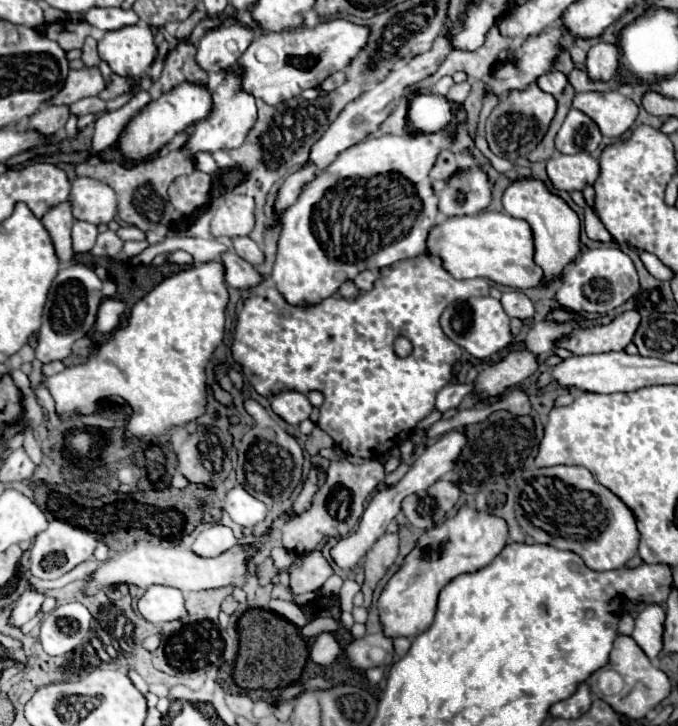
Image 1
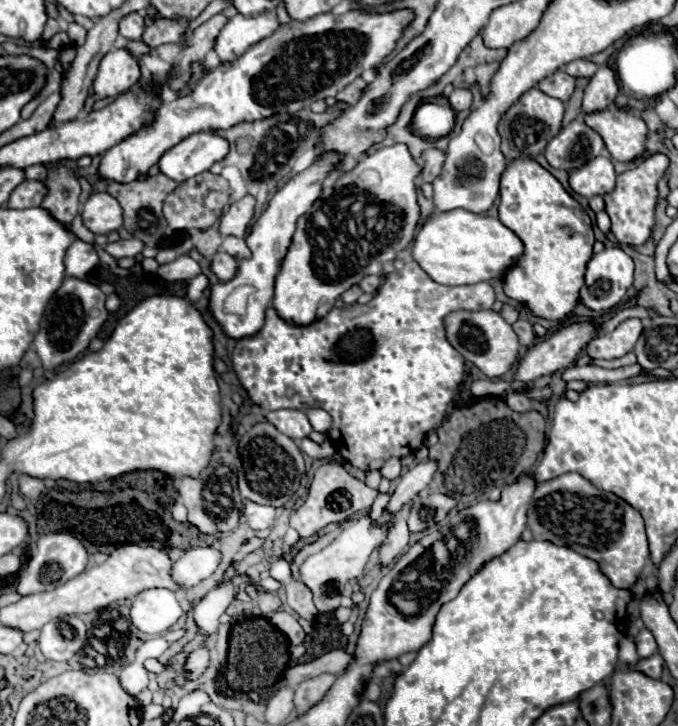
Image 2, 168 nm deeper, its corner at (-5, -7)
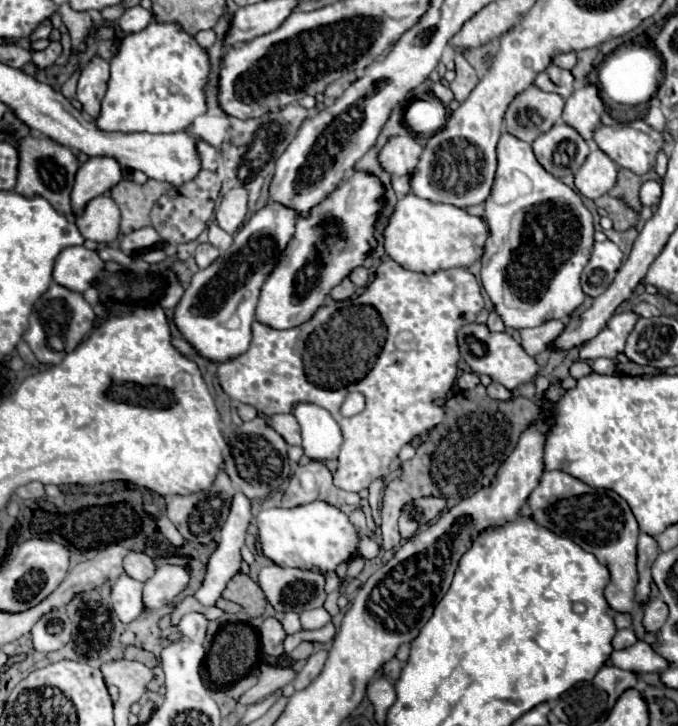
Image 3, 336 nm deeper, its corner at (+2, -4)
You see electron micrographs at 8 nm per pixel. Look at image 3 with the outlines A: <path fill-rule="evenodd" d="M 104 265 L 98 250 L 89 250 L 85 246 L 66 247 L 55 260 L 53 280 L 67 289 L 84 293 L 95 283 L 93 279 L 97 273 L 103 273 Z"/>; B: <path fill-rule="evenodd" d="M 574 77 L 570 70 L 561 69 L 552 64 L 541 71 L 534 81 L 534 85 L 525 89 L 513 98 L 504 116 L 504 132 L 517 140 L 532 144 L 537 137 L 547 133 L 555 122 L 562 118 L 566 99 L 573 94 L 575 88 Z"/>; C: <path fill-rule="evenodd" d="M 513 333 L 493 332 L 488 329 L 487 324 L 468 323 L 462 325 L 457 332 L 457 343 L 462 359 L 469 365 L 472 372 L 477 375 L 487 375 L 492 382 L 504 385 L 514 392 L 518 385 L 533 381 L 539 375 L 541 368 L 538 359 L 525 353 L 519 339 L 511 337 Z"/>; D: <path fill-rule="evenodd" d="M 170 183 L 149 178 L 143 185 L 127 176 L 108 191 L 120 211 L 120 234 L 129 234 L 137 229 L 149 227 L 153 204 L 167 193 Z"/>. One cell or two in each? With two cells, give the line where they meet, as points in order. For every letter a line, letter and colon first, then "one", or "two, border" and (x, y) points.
A: one
B: two, border (534, 84), (543, 90), (556, 92), (565, 100)
C: one
D: one

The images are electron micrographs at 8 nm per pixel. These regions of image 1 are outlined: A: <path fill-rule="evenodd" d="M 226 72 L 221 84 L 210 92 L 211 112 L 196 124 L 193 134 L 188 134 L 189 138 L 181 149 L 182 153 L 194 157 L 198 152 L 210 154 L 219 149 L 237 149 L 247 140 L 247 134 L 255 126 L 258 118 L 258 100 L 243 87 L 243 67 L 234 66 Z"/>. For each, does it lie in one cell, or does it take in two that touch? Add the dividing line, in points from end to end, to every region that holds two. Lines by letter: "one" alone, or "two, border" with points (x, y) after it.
A: one

